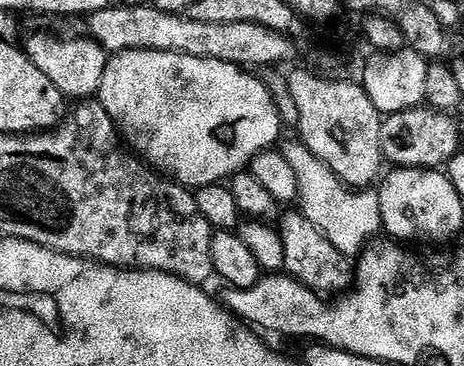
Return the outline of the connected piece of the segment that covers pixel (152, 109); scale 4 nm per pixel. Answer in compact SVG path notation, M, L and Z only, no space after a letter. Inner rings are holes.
M128 49L122 53L114 53L104 62L101 74L103 83L99 100L101 106L111 115L113 124L117 126L120 136L127 142L128 148L136 156L144 159L152 168L160 171L164 176L186 186L200 187L209 184L222 184L228 182L234 175L240 174L241 168L248 166L254 158L260 156L265 150L272 150L277 145L276 141L282 140L280 111L273 102L270 94L270 86L257 77L252 77L252 72L246 71L240 65L223 63L219 59L207 59L206 57L196 57L187 53L173 53L172 51L159 51L155 49Z

